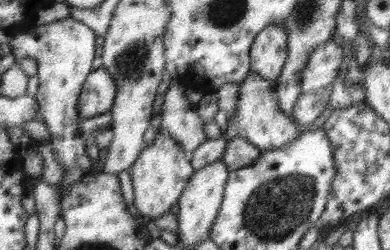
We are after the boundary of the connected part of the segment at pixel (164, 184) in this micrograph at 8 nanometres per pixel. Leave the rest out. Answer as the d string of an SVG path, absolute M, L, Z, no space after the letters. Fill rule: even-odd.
M159 130L152 145L146 145L139 159L129 169L134 186L134 205L140 216L154 221L170 211L178 203L180 195L188 184L194 169L191 167L189 155L168 132Z

